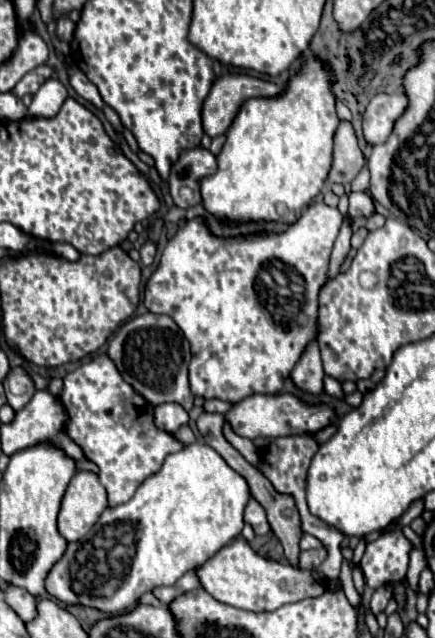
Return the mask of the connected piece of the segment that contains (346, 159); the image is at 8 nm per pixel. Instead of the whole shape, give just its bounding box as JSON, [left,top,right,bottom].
[327,121,363,185]

